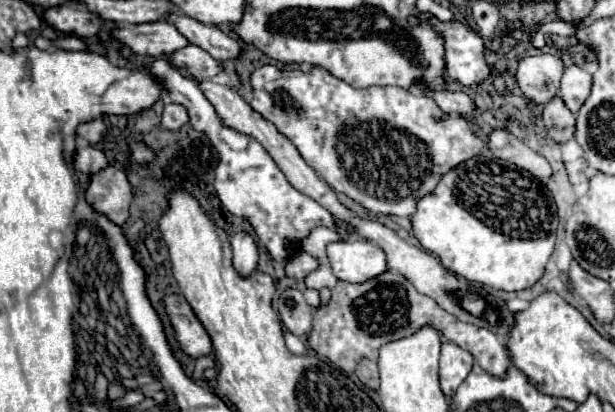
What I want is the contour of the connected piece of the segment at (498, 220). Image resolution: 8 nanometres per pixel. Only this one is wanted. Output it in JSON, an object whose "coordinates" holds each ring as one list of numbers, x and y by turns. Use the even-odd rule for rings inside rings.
{"coordinates":[[473,157,443,175,437,189,419,201,417,213,411,221,413,233,423,249,437,255,445,269,491,289,521,291,533,287,545,273,545,265,555,245,557,207,551,191,529,171,523,171,503,159],[463,203,471,203,471,211]]}

